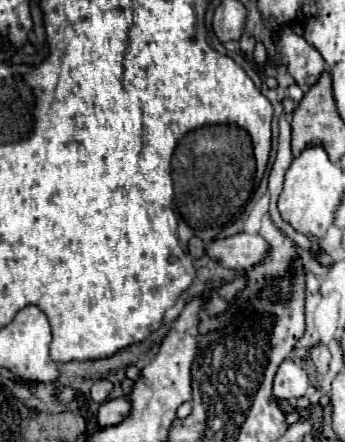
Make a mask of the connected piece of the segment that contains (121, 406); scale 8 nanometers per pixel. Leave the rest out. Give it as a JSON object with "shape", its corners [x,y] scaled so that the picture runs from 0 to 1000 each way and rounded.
{"shape":[[[371,900],[307,905],[284,928],[284,959],[290,964],[336,964],[371,937],[377,937],[377,905]]]}

